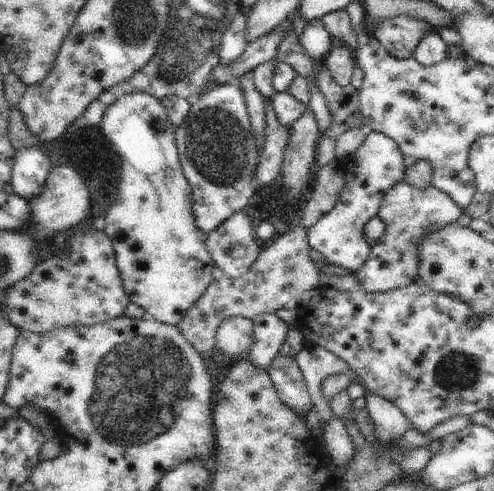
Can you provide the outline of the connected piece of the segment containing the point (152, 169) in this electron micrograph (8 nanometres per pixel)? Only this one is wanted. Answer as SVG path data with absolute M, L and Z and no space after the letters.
M145 92L123 95L105 110L99 127L120 156L121 177L116 200L105 215L104 232L113 242L116 264L130 303L143 307L147 318L176 326L195 305L212 280L215 263L207 251L206 237L195 227L192 189L185 177L175 139L176 129L162 100Z

